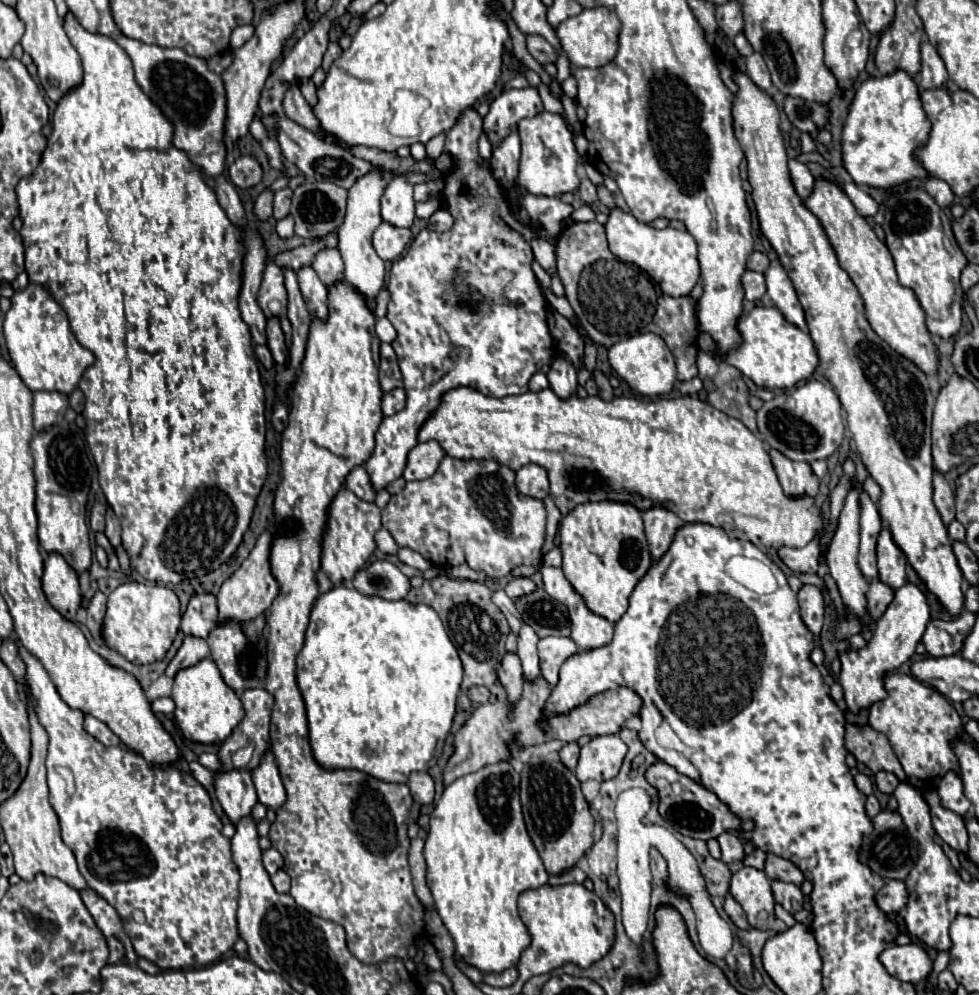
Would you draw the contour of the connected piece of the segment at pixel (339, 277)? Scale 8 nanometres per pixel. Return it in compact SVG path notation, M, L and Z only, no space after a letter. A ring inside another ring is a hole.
M338 249L320 251L320 253L314 257L312 267L314 267L314 271L316 271L318 277L320 277L320 281L322 281L326 287L332 287L332 285L336 285L338 281L344 281L344 263L342 263L342 257L340 257L340 251L338 251Z

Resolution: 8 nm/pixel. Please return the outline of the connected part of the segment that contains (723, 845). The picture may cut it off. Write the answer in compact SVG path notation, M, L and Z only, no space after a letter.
M726 831L718 837L718 843L720 843L720 849L722 849L722 861L724 863L730 863L730 861L742 861L744 857L744 849L742 849L742 843L740 843L740 837L732 831Z

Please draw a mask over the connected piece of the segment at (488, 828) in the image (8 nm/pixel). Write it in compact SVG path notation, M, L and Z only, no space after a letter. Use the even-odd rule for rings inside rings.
M508 761L486 765L476 773L458 777L444 789L430 815L430 833L424 847L424 857L428 863L428 887L434 895L438 915L442 917L456 945L456 955L484 975L504 973L512 967L518 967L522 953L532 941L518 915L518 897L528 889L546 885L548 881L542 859L538 851L534 851L522 819L518 787L520 777Z

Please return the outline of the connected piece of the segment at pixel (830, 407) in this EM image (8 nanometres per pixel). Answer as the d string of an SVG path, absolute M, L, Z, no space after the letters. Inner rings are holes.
M810 379L794 391L778 393L758 411L758 431L764 441L792 461L828 459L844 439L842 405L832 387Z

